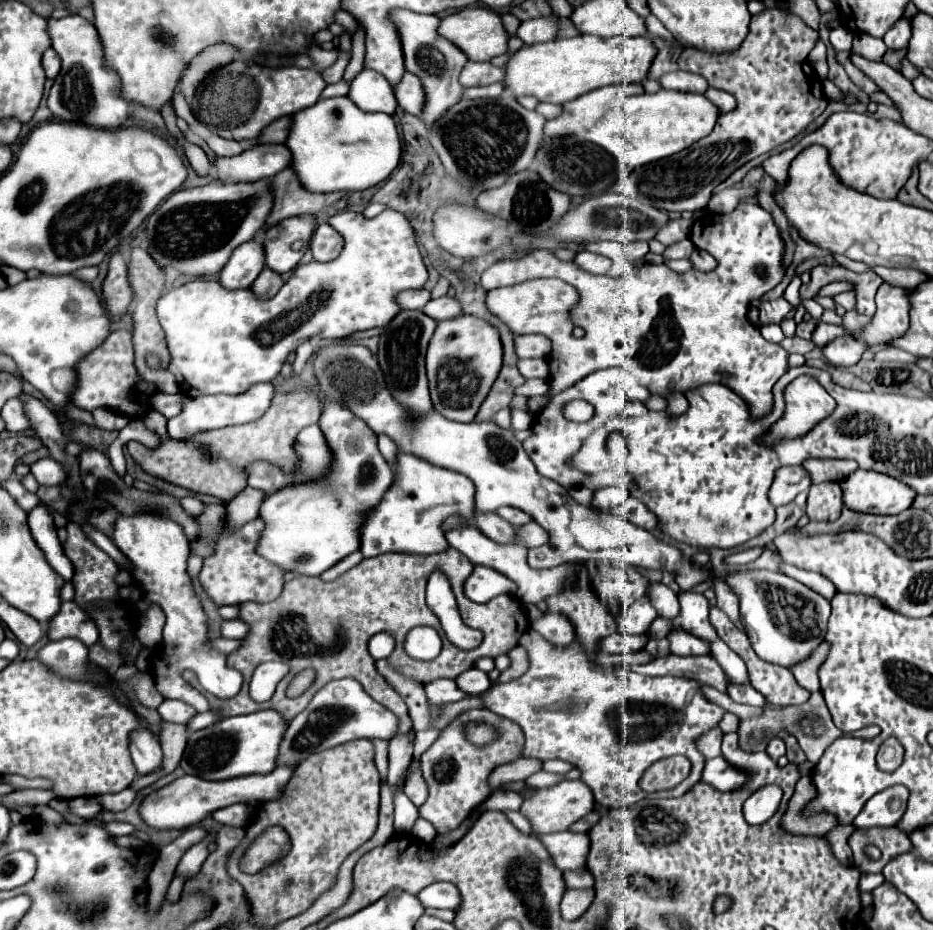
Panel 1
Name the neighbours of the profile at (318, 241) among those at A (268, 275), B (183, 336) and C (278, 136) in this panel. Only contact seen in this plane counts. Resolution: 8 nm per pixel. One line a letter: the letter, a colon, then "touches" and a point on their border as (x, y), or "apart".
A: apart
B: touches (342, 246)
C: apart

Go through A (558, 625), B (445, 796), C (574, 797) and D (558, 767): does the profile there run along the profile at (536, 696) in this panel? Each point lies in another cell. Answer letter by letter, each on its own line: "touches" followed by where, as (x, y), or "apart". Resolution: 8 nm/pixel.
A: touches (549, 641)
B: touches (513, 722)
C: touches (589, 788)
D: touches (568, 762)

